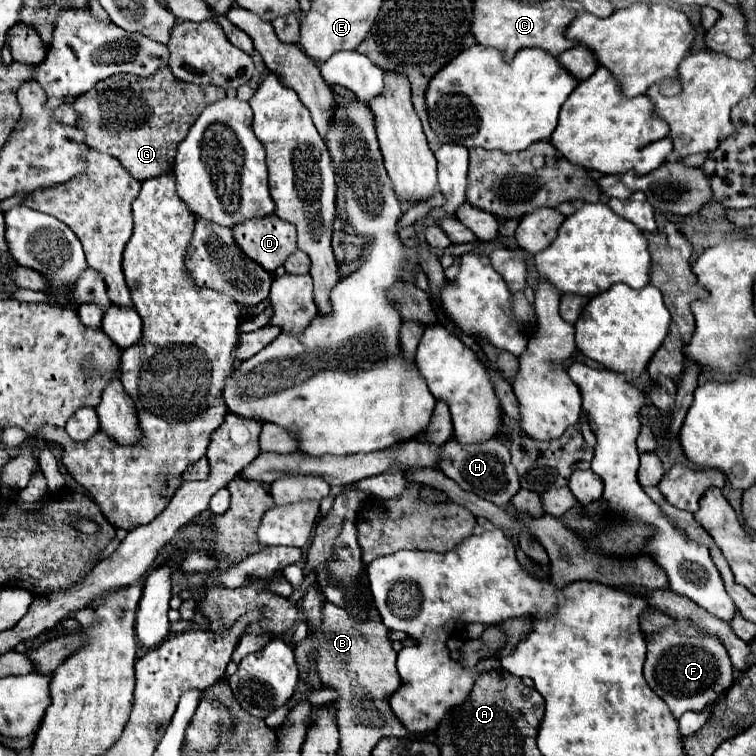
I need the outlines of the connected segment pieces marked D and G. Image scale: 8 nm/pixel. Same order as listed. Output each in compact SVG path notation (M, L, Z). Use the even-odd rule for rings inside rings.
M275 213L237 223L237 225L231 227L231 233L233 233L233 239L235 239L237 247L249 259L253 259L257 265L261 265L265 271L275 271L297 249L297 245L295 245L295 239L297 239L295 227L291 223L287 223L287 221L281 221Z
M161 67L155 75L143 79L133 75L115 75L99 81L91 91L77 97L73 107L79 113L77 127L87 133L87 145L91 149L107 153L121 161L121 165L137 179L147 181L151 177L161 177L171 173L175 163L177 145L187 137L195 117L203 111L205 105L211 105L225 97L225 89L217 85L193 85L181 83L173 77L169 67ZM157 93L161 93L157 97ZM133 101L143 101L143 111L135 111L133 115L123 109L131 107ZM115 105L119 115L107 117L109 107ZM149 125L149 127L147 127Z

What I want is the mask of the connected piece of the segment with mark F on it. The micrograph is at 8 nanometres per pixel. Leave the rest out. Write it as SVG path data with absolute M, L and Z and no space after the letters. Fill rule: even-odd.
M675 619L673 625L647 633L647 685L667 703L671 715L679 719L685 711L709 709L733 683L733 665L723 641L695 627L687 619Z

